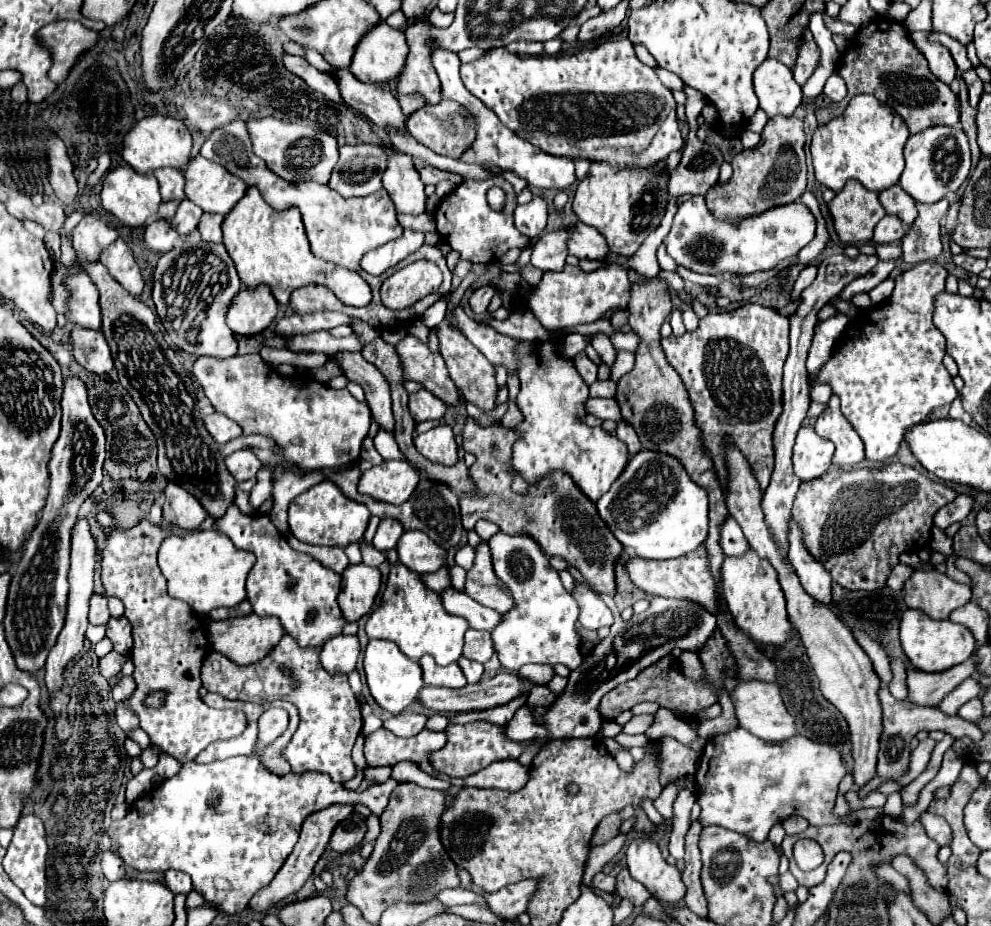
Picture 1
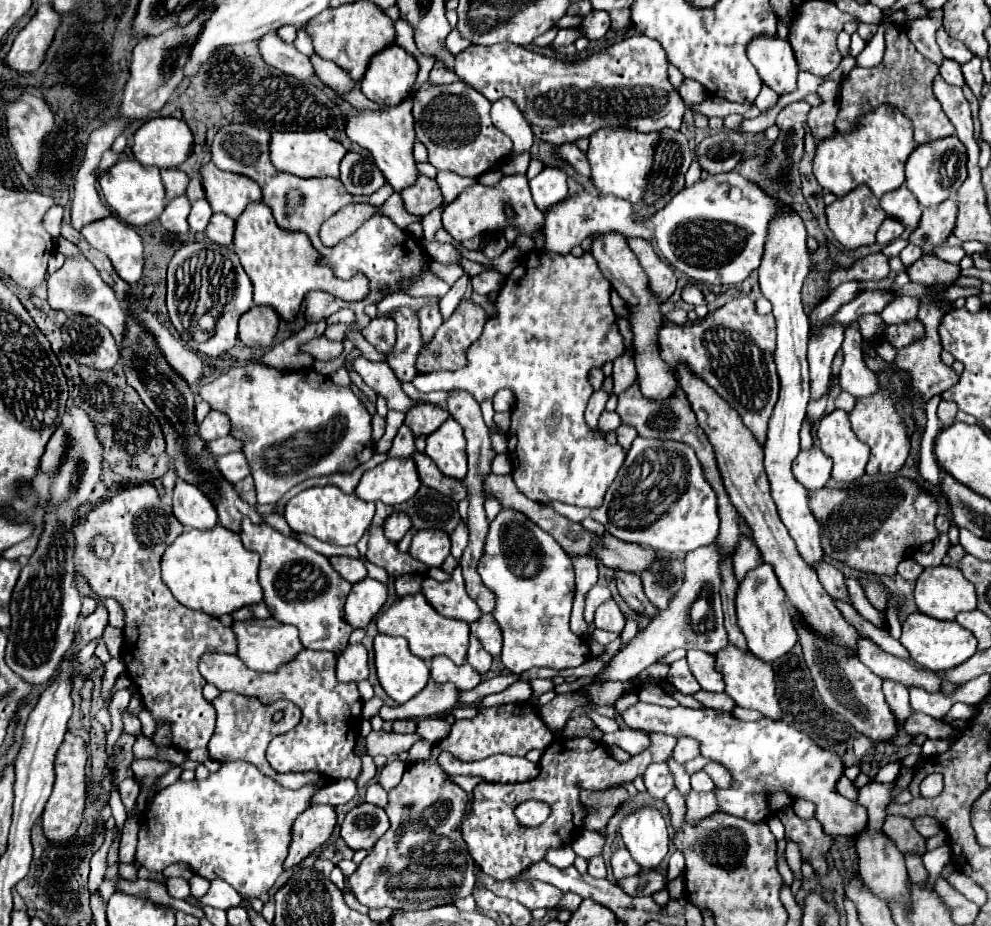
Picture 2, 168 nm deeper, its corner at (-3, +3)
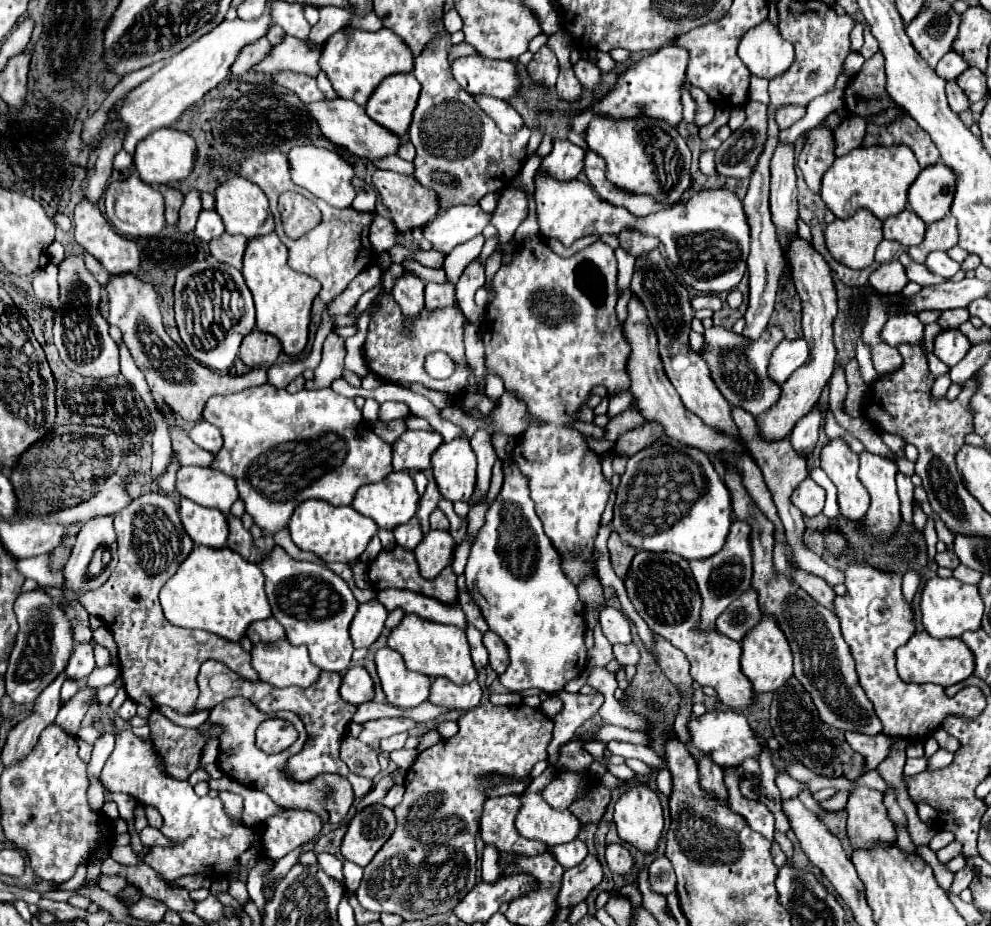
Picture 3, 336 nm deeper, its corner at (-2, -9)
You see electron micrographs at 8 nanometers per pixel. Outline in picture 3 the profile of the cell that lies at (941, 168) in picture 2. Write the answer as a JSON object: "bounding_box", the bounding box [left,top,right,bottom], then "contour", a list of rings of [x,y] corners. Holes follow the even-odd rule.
{"bounding_box":[909,164,955,224],"contour":[[[945,164],[921,170],[909,188],[909,206],[925,222],[933,224],[947,216],[955,194],[955,174]]]}

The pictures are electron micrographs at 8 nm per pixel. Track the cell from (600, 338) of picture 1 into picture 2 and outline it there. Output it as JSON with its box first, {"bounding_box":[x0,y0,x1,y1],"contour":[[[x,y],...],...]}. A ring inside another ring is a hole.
{"bounding_box":[614,354,636,394],"contour":[[[622,354],[620,358],[614,360],[614,394],[624,392],[634,380],[636,380],[636,366],[628,354]]]}

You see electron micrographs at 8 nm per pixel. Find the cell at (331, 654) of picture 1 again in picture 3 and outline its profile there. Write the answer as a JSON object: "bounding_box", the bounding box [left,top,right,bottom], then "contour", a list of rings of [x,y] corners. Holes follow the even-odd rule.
{"bounding_box":[341,668,375,704],"contour":[[[351,668],[347,670],[345,678],[341,680],[341,698],[351,704],[363,704],[371,702],[375,698],[375,686],[371,676],[365,668]]]}

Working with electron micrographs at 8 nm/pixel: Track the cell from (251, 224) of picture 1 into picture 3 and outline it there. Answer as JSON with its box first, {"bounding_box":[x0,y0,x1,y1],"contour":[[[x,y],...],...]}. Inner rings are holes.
{"bounding_box":[241,232,321,356],"contour":[[[275,232],[267,234],[265,238],[249,240],[241,272],[255,300],[257,328],[279,338],[287,356],[299,356],[307,346],[311,304],[321,290],[319,282],[315,278],[309,278],[307,274],[299,274],[289,268],[287,246],[279,240]]]}

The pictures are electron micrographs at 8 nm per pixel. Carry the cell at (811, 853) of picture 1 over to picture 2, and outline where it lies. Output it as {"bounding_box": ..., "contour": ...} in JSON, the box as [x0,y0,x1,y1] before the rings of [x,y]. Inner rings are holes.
{"bounding_box":[622,702,868,836],"contour":[[[638,702],[622,714],[624,722],[646,734],[660,732],[680,737],[696,738],[700,742],[702,756],[722,764],[732,774],[732,784],[724,790],[716,788],[718,810],[750,820],[766,822],[770,812],[780,812],[794,804],[794,800],[810,800],[816,804],[816,820],[822,824],[828,836],[858,836],[868,824],[868,812],[864,806],[846,800],[836,792],[836,782],[844,774],[844,762],[838,754],[820,748],[804,732],[778,720],[742,722],[732,718],[732,713],[706,710],[690,710],[684,706],[664,708],[656,704]]]}

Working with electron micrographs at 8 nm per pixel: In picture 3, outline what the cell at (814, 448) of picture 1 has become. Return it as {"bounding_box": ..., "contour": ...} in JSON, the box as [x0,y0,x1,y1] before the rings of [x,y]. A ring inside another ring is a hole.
{"bounding_box":[791,478,825,518],"contour":[[[805,478],[799,488],[793,492],[791,496],[793,504],[809,518],[817,516],[823,512],[823,506],[825,506],[825,490],[815,484],[811,478]]]}

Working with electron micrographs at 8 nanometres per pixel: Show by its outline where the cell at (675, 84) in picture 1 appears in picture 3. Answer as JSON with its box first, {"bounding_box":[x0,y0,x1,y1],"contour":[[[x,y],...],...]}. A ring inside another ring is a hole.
{"bounding_box":[689,86,715,126],"contour":[[[689,86],[689,92],[693,98],[697,98],[697,118],[695,118],[695,124],[697,126],[705,126],[713,120],[715,116],[715,106],[709,102],[709,96],[701,90],[701,88],[695,88],[695,86]]]}

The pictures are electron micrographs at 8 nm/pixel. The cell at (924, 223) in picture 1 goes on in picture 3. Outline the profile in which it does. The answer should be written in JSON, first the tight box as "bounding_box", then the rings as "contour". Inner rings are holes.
{"bounding_box":[909,216,957,262],"contour":[[[945,216],[939,222],[933,222],[927,228],[927,234],[919,246],[913,246],[909,250],[911,258],[915,262],[925,262],[925,256],[933,250],[949,250],[957,244],[957,226],[953,216]]]}

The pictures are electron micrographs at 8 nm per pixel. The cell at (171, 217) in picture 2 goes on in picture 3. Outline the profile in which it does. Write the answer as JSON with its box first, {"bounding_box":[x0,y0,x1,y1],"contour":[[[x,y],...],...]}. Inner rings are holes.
{"bounding_box":[177,190,201,234],"contour":[[[189,190],[185,194],[185,204],[181,206],[181,212],[179,212],[177,228],[179,228],[181,234],[193,232],[199,212],[201,212],[201,192],[199,190]]]}

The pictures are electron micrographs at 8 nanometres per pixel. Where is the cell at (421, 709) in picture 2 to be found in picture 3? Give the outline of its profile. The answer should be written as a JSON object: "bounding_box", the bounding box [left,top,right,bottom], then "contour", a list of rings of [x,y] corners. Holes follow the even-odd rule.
{"bounding_box":[359,718,409,746],"contour":[[[379,718],[379,720],[369,720],[363,724],[363,730],[359,734],[359,740],[365,744],[375,746],[379,740],[389,738],[399,732],[409,730],[409,718]]]}

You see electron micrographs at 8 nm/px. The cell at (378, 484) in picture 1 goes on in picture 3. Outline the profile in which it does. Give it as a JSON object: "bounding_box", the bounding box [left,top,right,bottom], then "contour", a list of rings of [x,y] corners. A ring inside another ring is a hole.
{"bounding_box":[351,470,419,530],"contour":[[[401,470],[401,472],[391,472],[383,482],[361,486],[361,488],[357,490],[351,506],[353,506],[357,512],[361,512],[363,516],[373,518],[379,528],[393,530],[395,526],[405,524],[405,522],[409,522],[409,520],[415,516],[417,504],[419,504],[419,494],[417,494],[417,490],[415,490],[413,476],[411,476],[411,472]]]}

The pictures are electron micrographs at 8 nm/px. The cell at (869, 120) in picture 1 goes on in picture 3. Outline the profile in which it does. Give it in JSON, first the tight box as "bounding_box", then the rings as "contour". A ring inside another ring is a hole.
{"bounding_box":[821,146,921,220],"contour":[[[905,146],[855,148],[835,158],[821,184],[821,200],[837,218],[851,218],[859,208],[871,210],[879,220],[895,216],[907,208],[907,190],[919,176],[921,166]]]}

